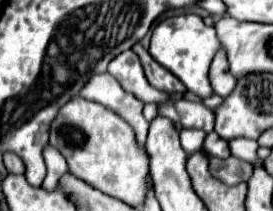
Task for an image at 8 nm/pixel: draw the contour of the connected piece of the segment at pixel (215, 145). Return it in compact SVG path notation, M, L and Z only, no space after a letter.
M210 132L210 134L206 136L206 140L204 140L204 150L206 150L208 154L212 154L212 156L218 158L219 152L230 152L228 142L222 140L220 136L216 136L214 132Z

